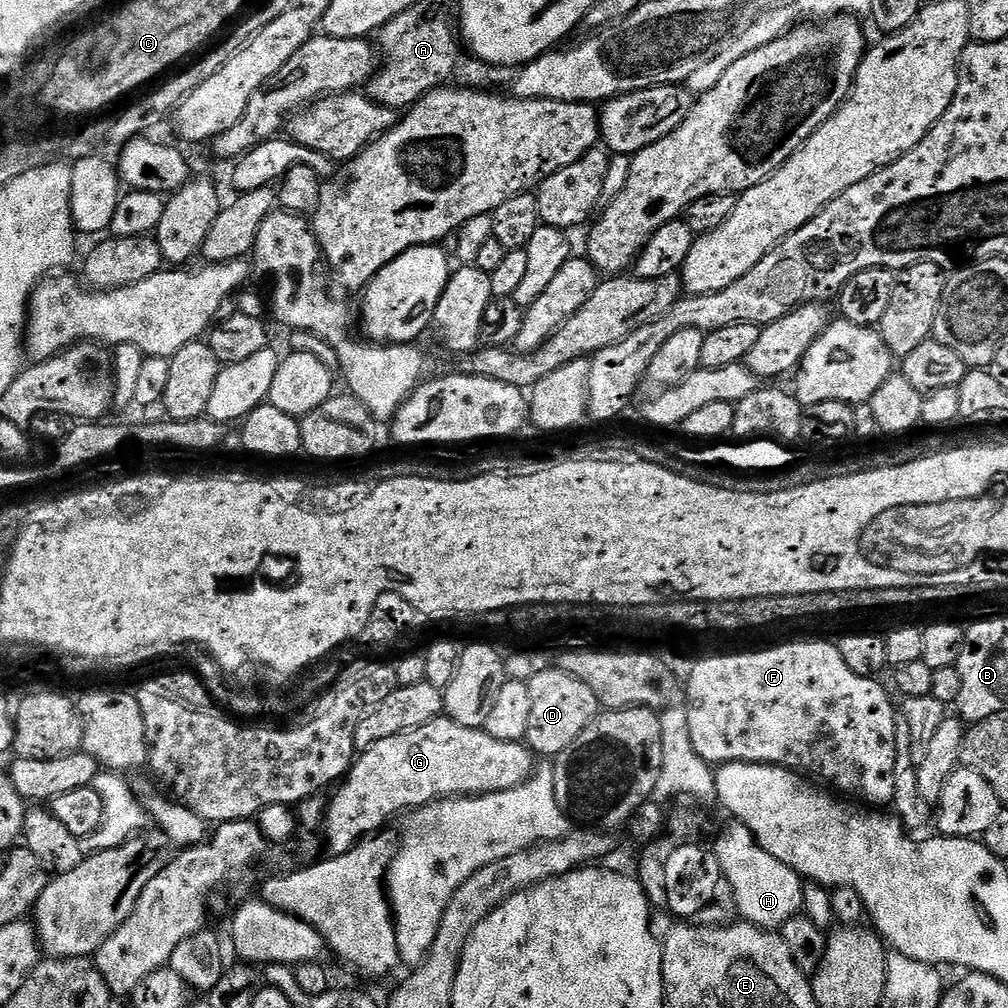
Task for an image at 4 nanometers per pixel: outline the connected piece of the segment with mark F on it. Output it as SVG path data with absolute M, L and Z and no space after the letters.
M796 640L793 644L780 644L777 648L764 648L761 652L740 652L737 656L708 656L705 660L697 659L693 666L693 673L686 681L690 739L699 758L704 759L711 766L733 764L734 762L776 764L780 768L791 768L793 772L807 774L812 778L821 776L825 780L825 782L823 781L825 785L833 784L833 786L828 786L845 797L859 798L872 806L888 806L891 805L894 798L894 758L896 757L898 708L897 705L896 708L892 705L887 690L879 684L880 682L879 679L871 676L854 674L854 670L850 670L850 666L846 666L842 654L838 654L835 643L827 644L824 640Z

